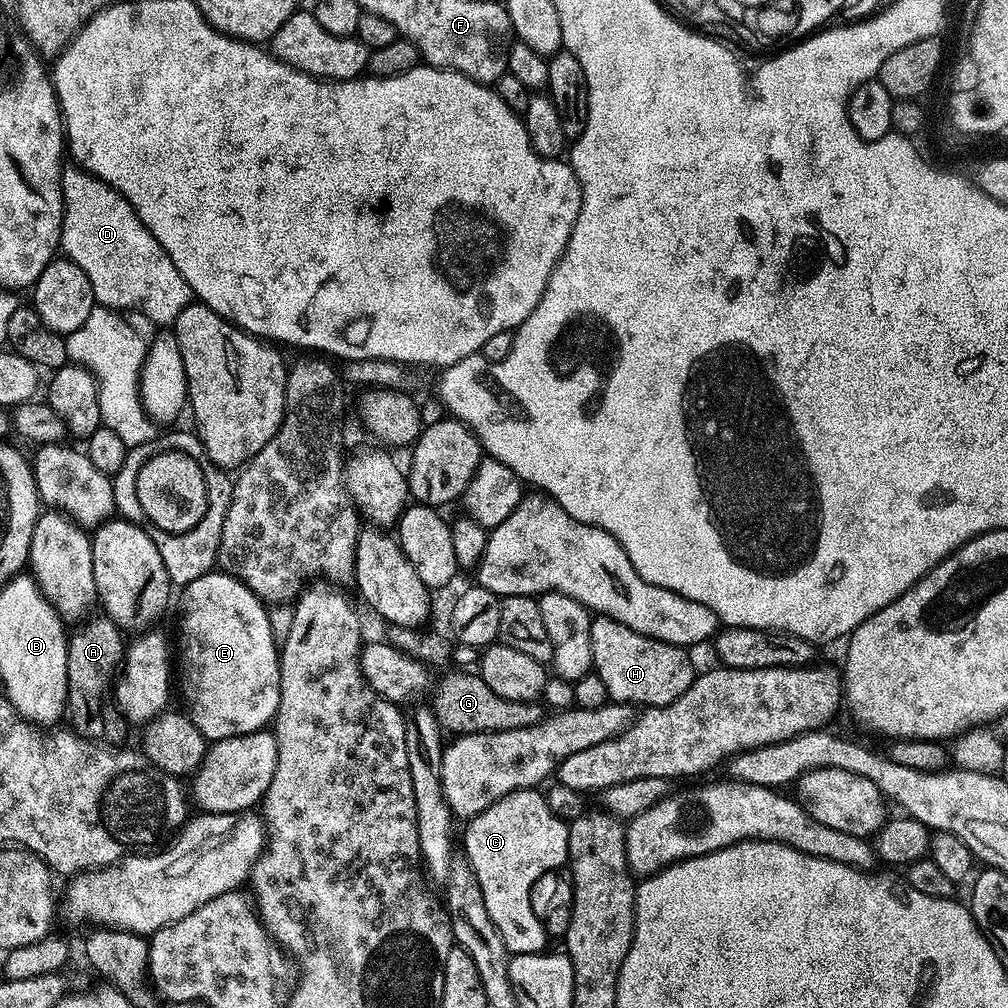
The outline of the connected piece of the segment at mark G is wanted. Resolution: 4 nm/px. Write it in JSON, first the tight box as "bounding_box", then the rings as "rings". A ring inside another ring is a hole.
{"bounding_box":[430,671,546,734],"rings":[[[445,671],[440,681],[431,689],[432,701],[430,707],[436,715],[445,733],[463,734],[465,732],[501,732],[516,730],[522,726],[532,726],[544,719],[546,712],[539,703],[514,702],[510,698],[502,698],[502,694],[494,694],[486,682],[475,671],[450,672]]]}

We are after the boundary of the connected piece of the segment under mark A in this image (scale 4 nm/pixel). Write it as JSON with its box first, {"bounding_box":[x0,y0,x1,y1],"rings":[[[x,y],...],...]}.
{"bounding_box":[66,614,130,746],"rings":[[[103,614],[97,616],[97,620],[89,619],[81,623],[77,627],[81,628],[68,636],[66,720],[72,723],[69,724],[71,731],[77,736],[116,746],[123,741],[120,739],[127,734],[128,728],[130,729],[129,721],[114,703],[114,681],[126,655],[126,640],[120,637],[123,635],[121,629],[116,627],[116,623]]]}

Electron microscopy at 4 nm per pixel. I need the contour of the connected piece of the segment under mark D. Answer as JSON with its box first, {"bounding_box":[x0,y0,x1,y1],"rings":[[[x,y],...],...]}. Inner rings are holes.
{"bounding_box":[60,166,194,326],"rings":[[[79,166],[71,167],[65,167],[60,173],[60,185],[62,186],[62,194],[64,195],[64,217],[62,218],[62,226],[60,227],[60,248],[63,255],[67,259],[74,261],[78,266],[78,270],[82,270],[82,274],[86,274],[86,278],[90,278],[90,290],[94,294],[96,304],[99,307],[111,308],[113,310],[133,308],[134,311],[141,312],[152,324],[162,324],[158,326],[175,325],[178,314],[182,314],[182,310],[186,310],[186,306],[193,303],[194,300],[186,278],[182,278],[182,274],[178,274],[178,266],[174,262],[170,262],[170,254],[166,254],[166,250],[162,250],[158,238],[154,238],[154,234],[150,234],[150,230],[146,230],[146,226],[138,218],[134,206],[130,206],[128,199],[117,188],[112,188],[105,180],[99,180],[97,176],[90,175],[89,172],[84,171]]]}

